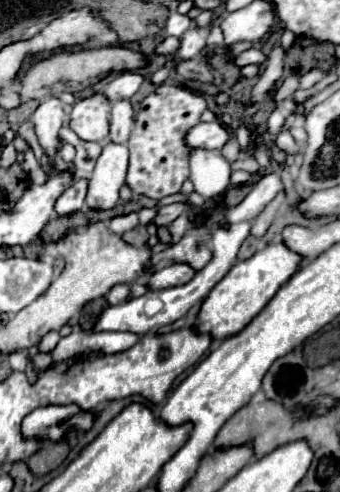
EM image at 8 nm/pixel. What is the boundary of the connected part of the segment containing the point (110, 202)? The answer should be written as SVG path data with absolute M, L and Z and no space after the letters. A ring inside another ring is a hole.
M109 141L95 165L89 179L87 205L93 209L111 209L119 203L119 189L125 183L129 163L129 147L125 143Z

